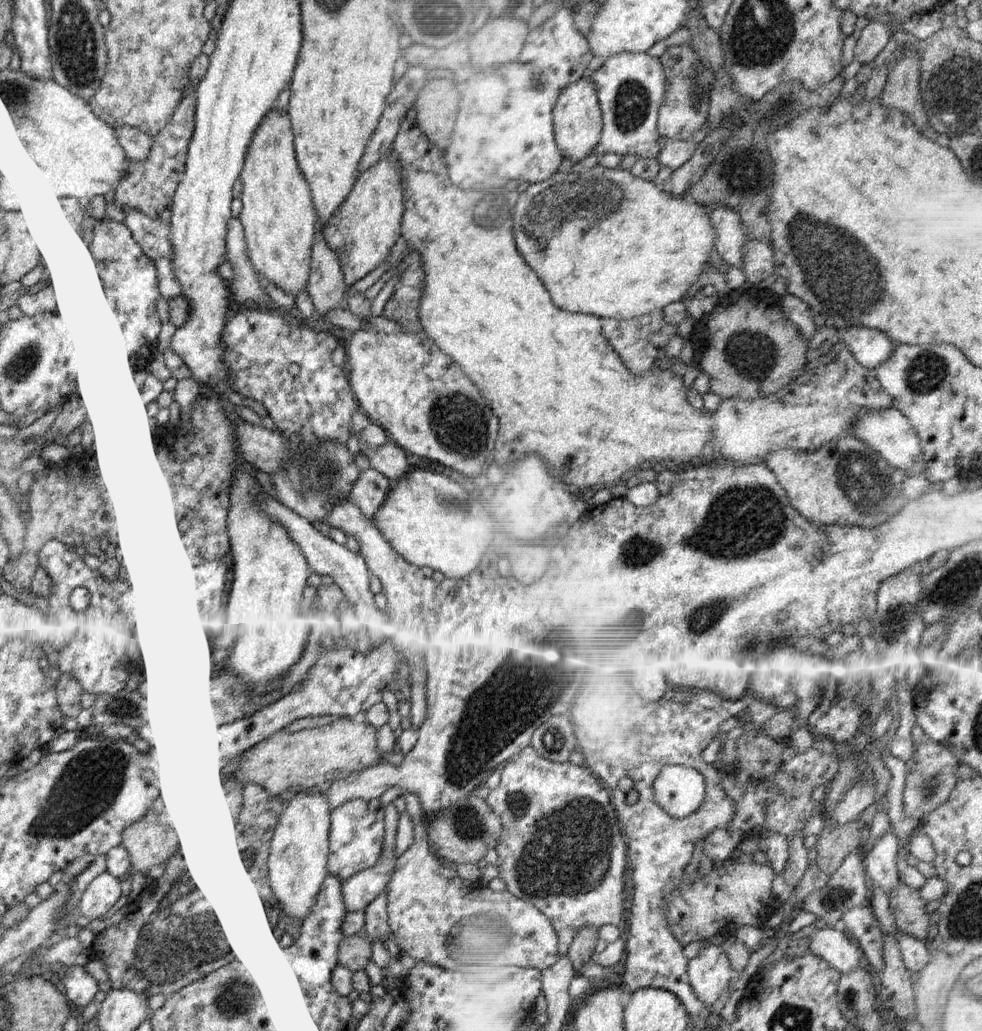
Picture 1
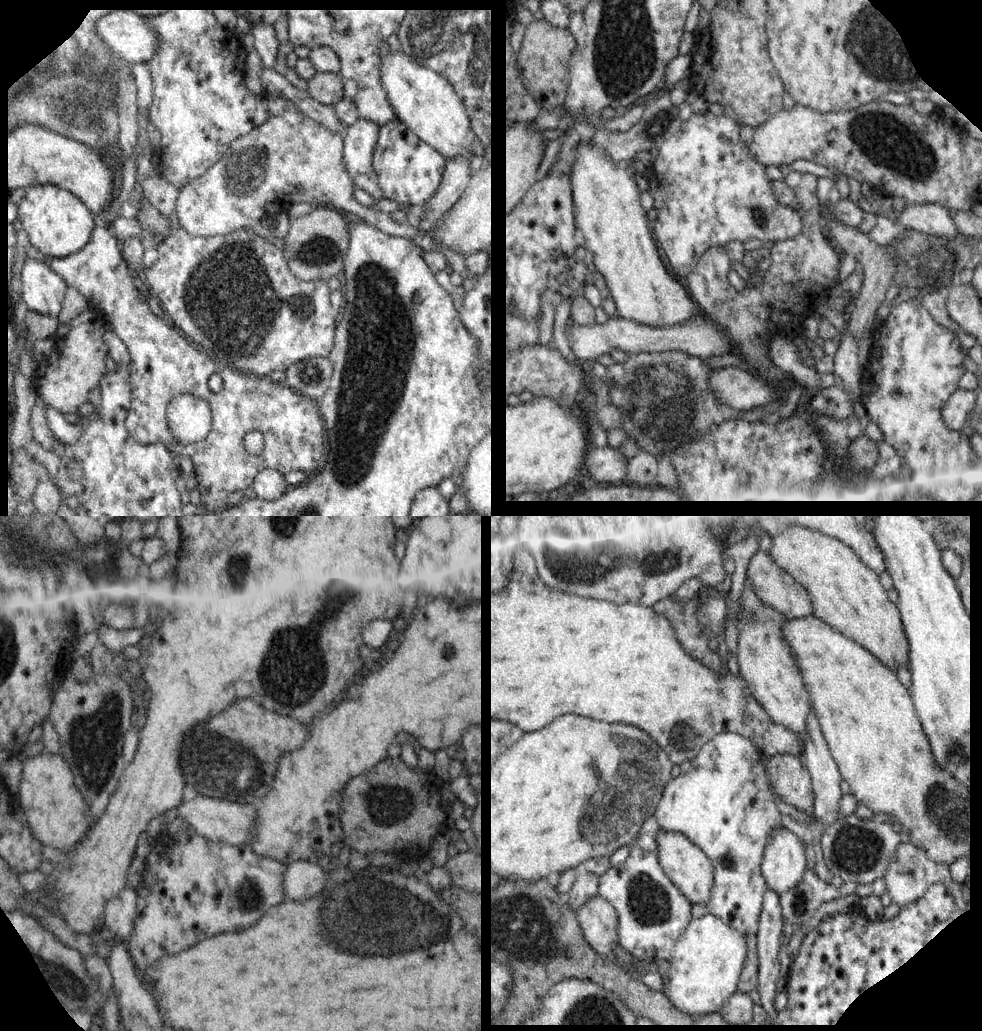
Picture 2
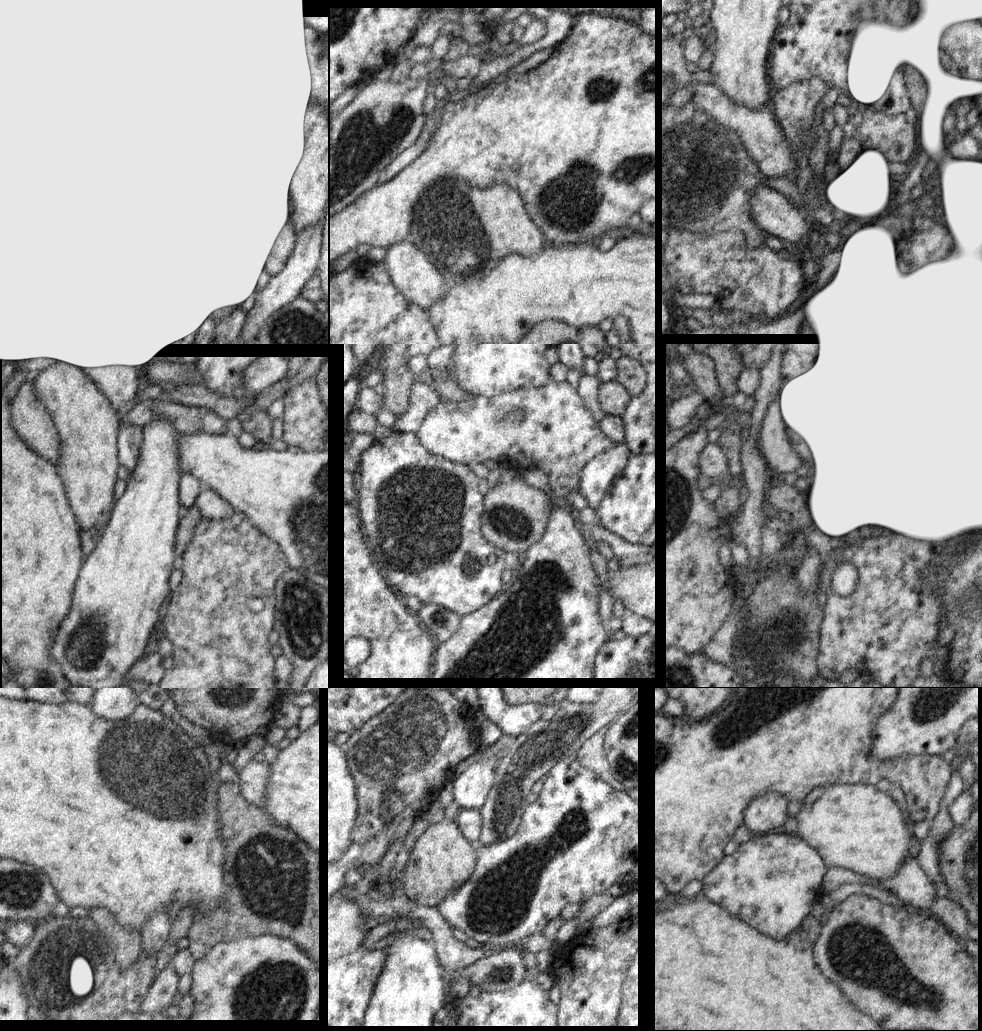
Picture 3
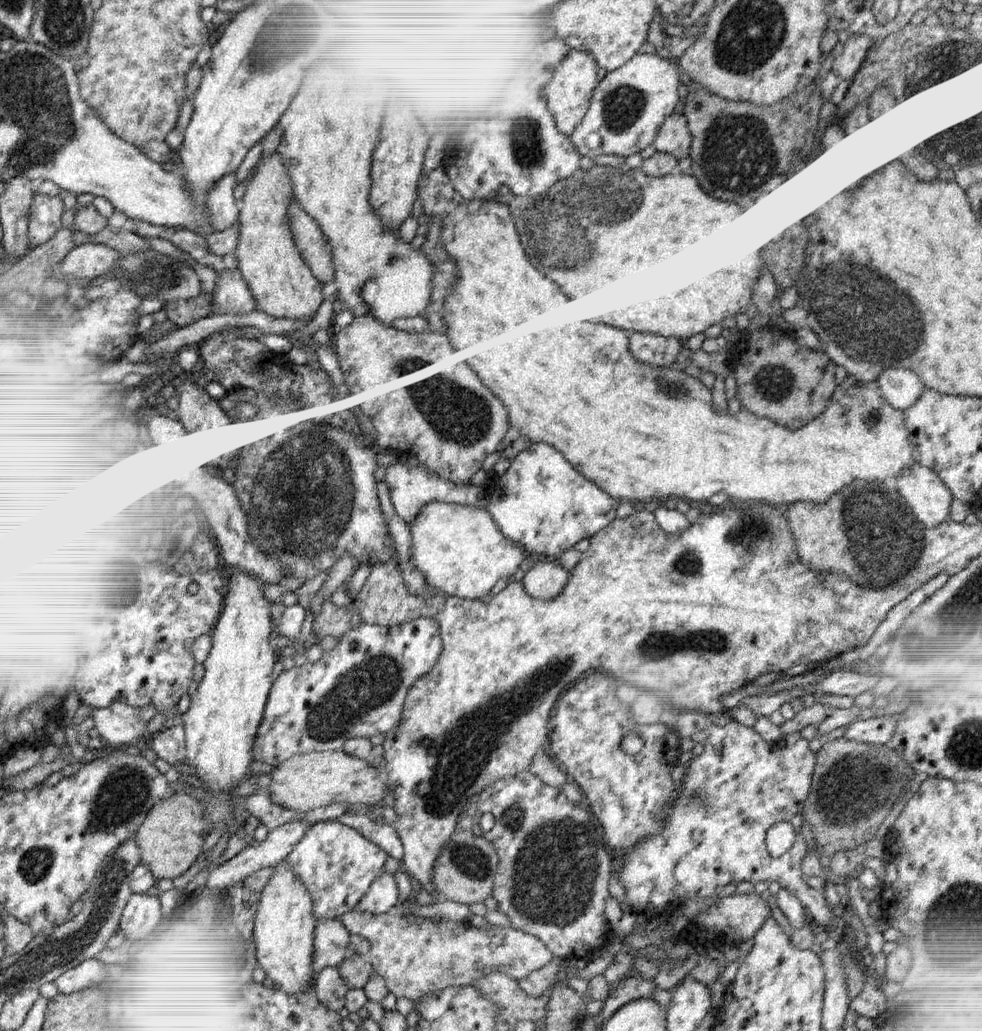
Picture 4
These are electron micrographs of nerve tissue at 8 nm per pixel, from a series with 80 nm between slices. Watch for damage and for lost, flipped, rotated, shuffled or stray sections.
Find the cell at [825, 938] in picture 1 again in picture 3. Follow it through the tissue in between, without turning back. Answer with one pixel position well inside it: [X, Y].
[776, 449]

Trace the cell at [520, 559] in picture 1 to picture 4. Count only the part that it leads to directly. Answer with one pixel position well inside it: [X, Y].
[544, 581]

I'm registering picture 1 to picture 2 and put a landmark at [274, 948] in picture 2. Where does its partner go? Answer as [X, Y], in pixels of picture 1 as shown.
[943, 316]

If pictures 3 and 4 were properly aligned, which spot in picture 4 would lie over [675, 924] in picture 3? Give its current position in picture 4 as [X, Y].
[644, 480]

